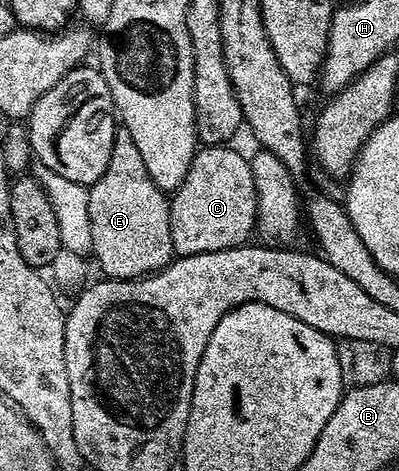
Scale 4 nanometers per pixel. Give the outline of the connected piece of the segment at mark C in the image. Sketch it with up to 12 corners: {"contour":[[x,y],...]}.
{"contour":[[197,150],[168,204],[177,256],[257,230],[247,154]]}

